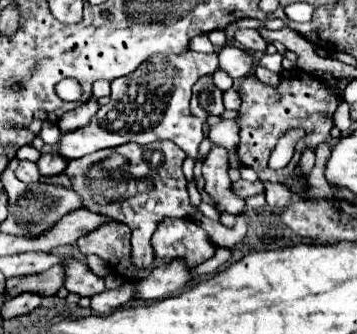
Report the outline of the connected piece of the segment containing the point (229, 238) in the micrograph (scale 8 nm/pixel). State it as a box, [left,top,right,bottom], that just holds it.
[191,213,246,247]

